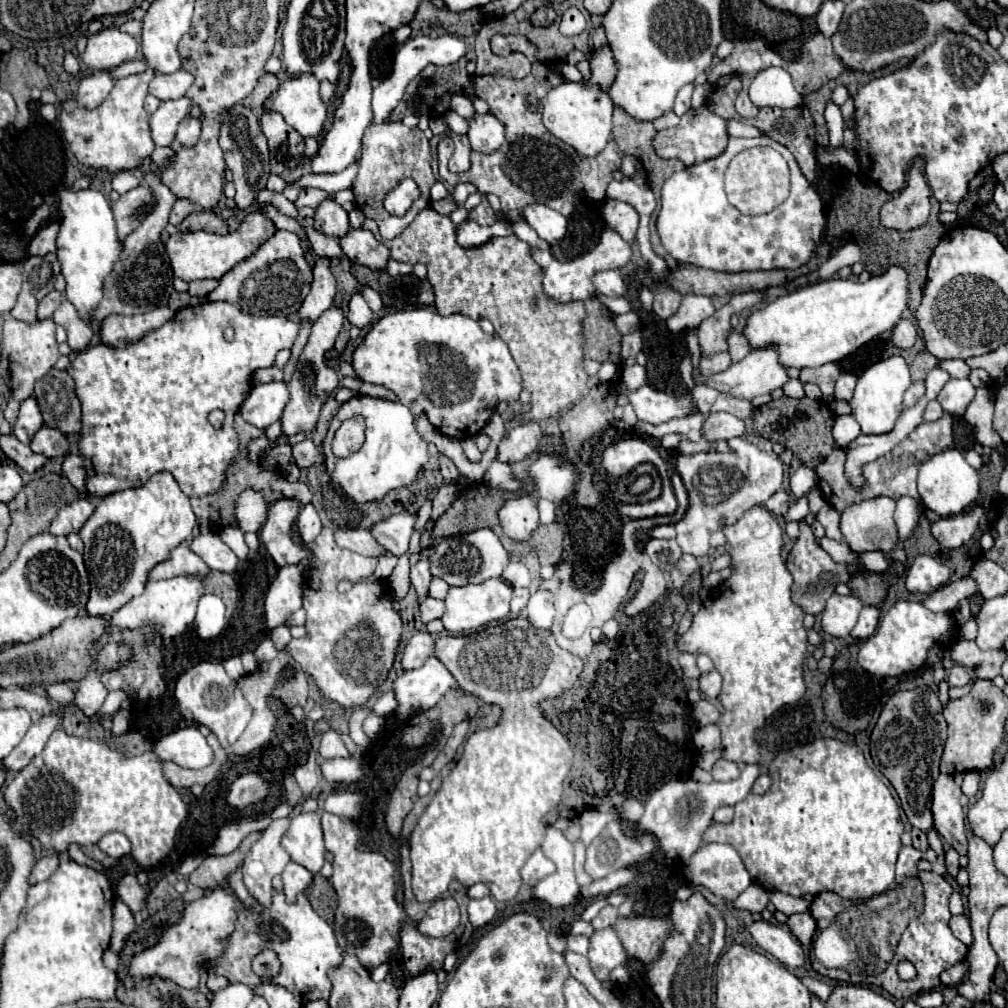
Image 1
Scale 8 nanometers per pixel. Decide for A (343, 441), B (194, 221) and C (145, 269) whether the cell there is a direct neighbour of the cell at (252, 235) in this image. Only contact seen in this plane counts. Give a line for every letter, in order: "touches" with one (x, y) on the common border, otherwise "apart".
A: apart
B: touches (205, 231)
C: touches (168, 257)

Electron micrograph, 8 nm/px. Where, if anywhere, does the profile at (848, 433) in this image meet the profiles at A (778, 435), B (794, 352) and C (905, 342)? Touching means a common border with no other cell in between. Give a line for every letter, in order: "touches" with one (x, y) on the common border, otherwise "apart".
A: touches (831, 432)
B: apart
C: apart

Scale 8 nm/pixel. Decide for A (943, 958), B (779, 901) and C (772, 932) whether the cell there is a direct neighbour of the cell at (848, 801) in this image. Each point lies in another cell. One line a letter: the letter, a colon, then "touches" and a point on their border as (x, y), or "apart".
A: touches (896, 863)
B: touches (786, 893)
C: apart

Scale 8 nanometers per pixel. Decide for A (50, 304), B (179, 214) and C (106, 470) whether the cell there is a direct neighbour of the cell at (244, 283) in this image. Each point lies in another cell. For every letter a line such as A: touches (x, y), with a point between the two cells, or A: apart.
A: apart
B: apart
C: touches (250, 313)

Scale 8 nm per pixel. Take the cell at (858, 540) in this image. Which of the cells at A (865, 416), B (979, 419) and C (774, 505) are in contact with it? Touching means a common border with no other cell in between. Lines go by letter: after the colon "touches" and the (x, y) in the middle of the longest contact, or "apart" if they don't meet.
A: apart
B: apart
C: apart

